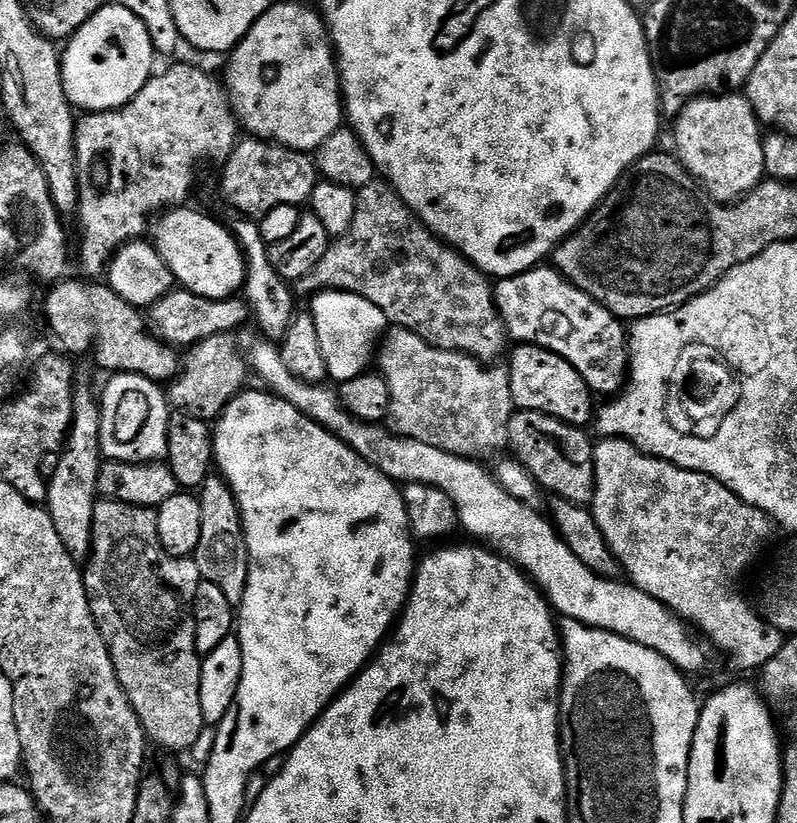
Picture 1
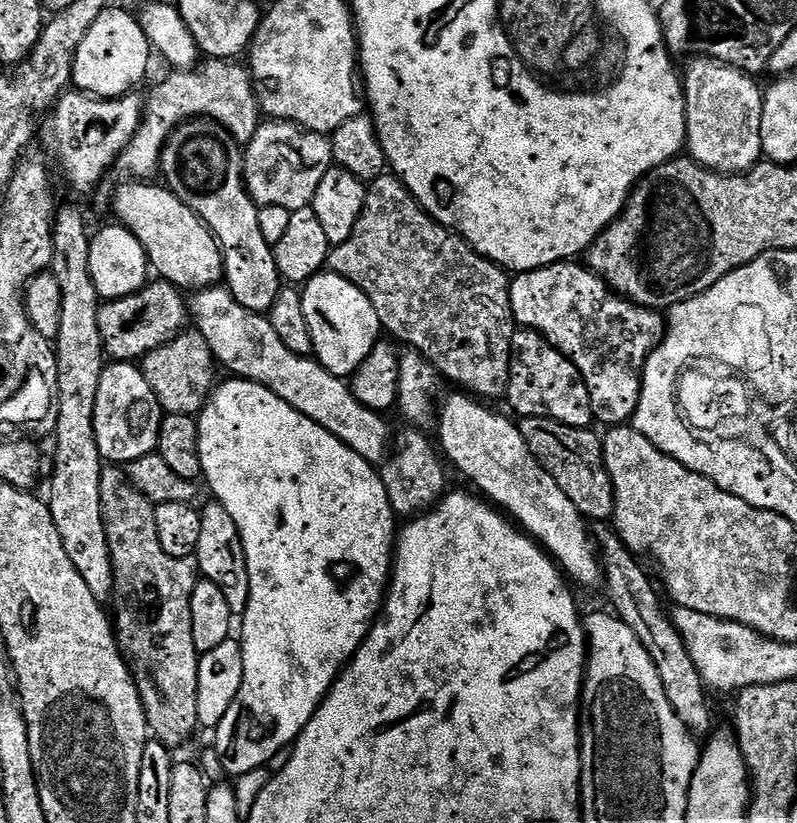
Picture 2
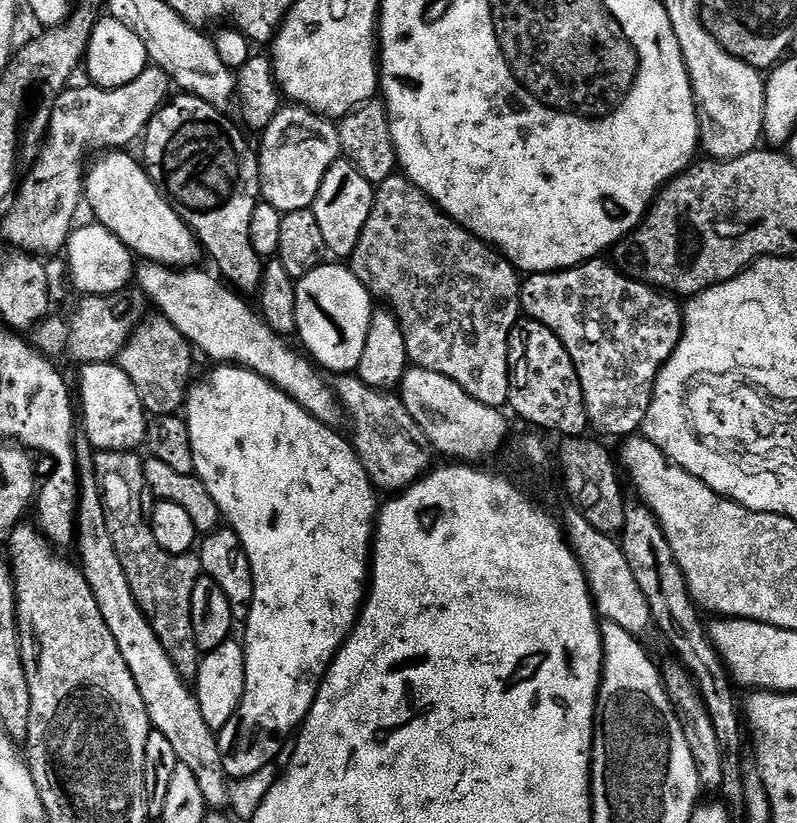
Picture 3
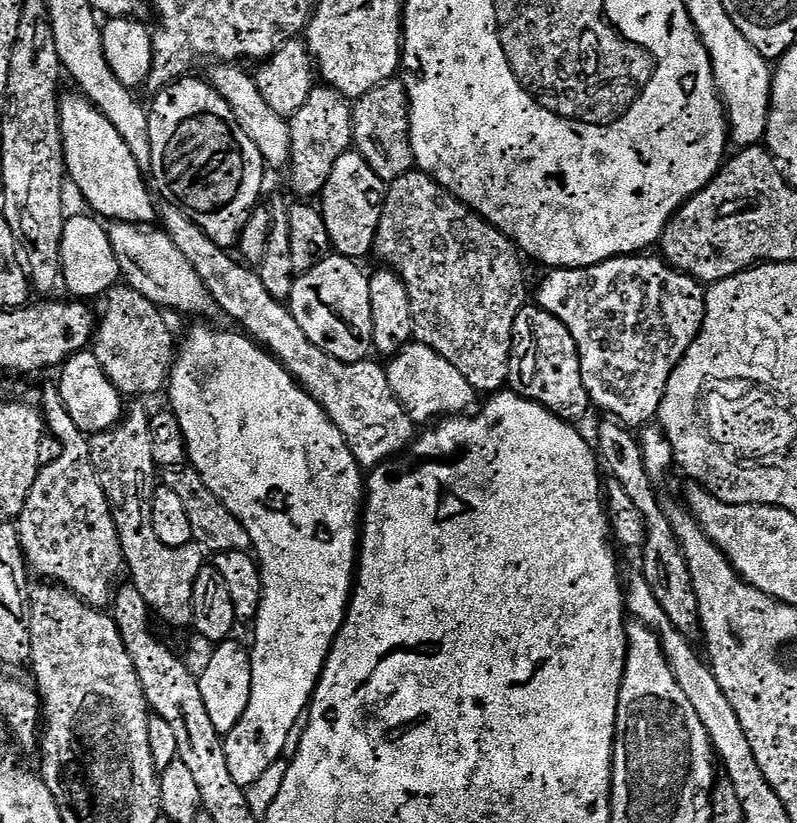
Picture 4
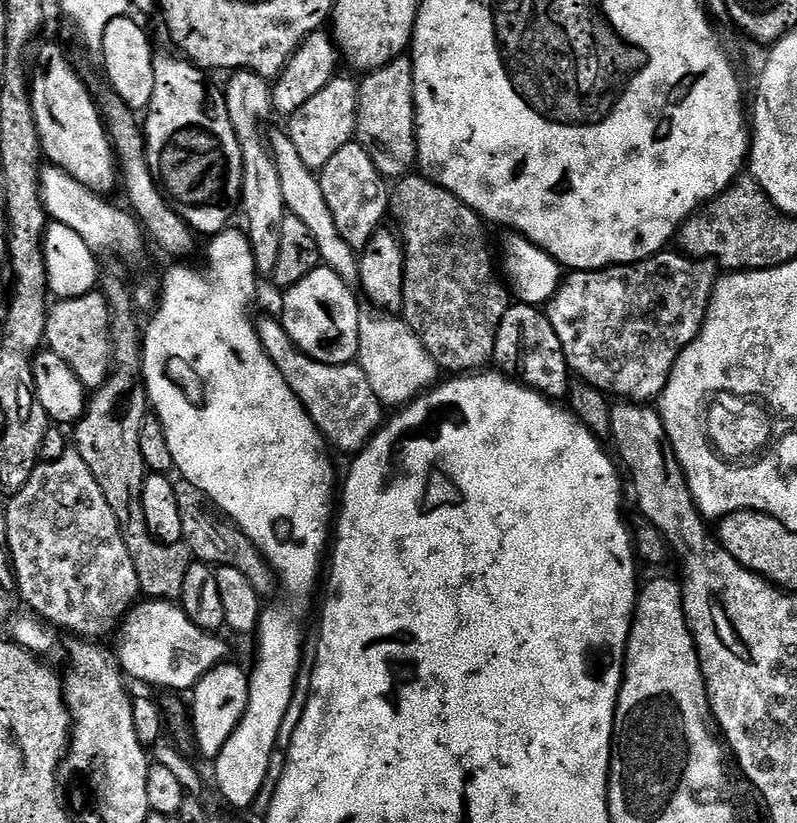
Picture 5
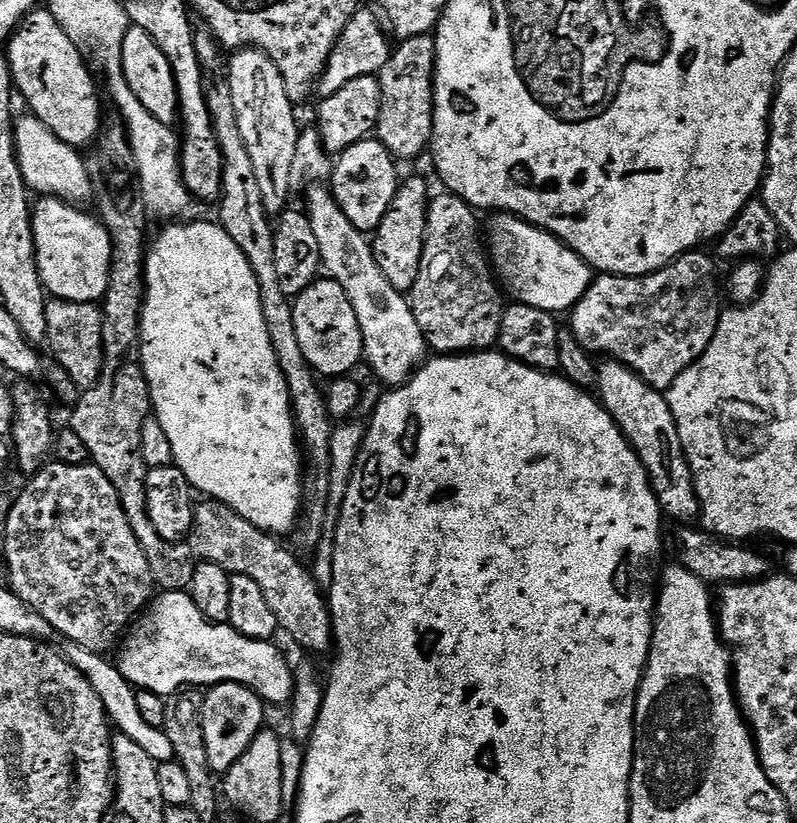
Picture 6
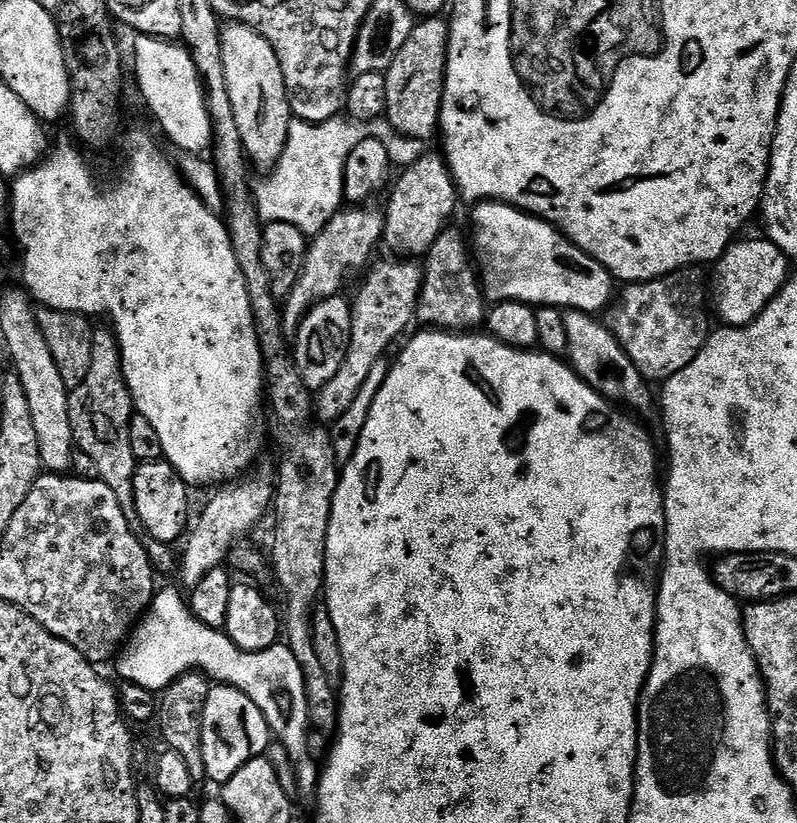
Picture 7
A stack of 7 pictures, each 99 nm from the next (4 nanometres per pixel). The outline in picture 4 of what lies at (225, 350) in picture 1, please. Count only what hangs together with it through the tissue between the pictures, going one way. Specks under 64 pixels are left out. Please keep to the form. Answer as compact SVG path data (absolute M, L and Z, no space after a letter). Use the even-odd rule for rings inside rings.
M127 286L112 288L104 296L98 308L99 320L94 333L94 355L106 378L120 391L121 397L136 396L141 392L144 396L152 396L167 385L174 363L172 352L172 332L164 321L165 313L156 305Z

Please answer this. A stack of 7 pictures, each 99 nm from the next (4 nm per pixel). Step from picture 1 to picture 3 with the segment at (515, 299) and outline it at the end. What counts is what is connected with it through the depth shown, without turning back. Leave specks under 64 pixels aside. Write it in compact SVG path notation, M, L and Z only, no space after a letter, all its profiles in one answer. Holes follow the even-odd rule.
M603 259L588 260L585 264L579 264L576 268L566 268L563 272L537 272L529 275L520 285L520 306L523 315L529 320L542 322L551 330L566 346L570 358L576 367L576 373L582 386L582 394L586 402L588 411L588 422L593 429L597 428L600 432L605 432L608 436L620 436L627 438L633 434L639 433L644 426L644 419L648 413L648 407L652 401L652 391L656 385L656 376L660 373L665 362L674 354L674 350L680 341L680 334L684 330L684 314L682 304L675 295L659 291L652 287L651 284L644 284L641 280L635 280L633 276L627 276L624 272L616 267L615 263L608 262L603 264Z

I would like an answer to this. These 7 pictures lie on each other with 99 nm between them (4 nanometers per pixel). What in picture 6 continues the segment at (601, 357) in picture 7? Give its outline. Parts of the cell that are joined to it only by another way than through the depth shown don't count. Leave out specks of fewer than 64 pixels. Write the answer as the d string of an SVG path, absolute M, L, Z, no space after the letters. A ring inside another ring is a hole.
M605 359L601 364L596 368L595 395L640 459L661 513L672 520L699 517L700 501L696 498L696 487L692 485L692 469L680 445L667 395L659 388L651 388L640 376L616 360Z

